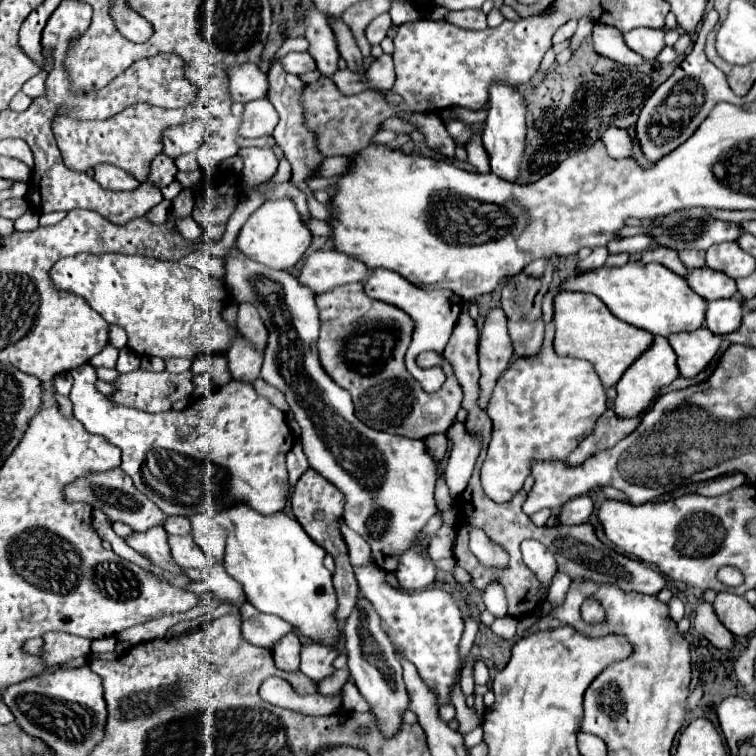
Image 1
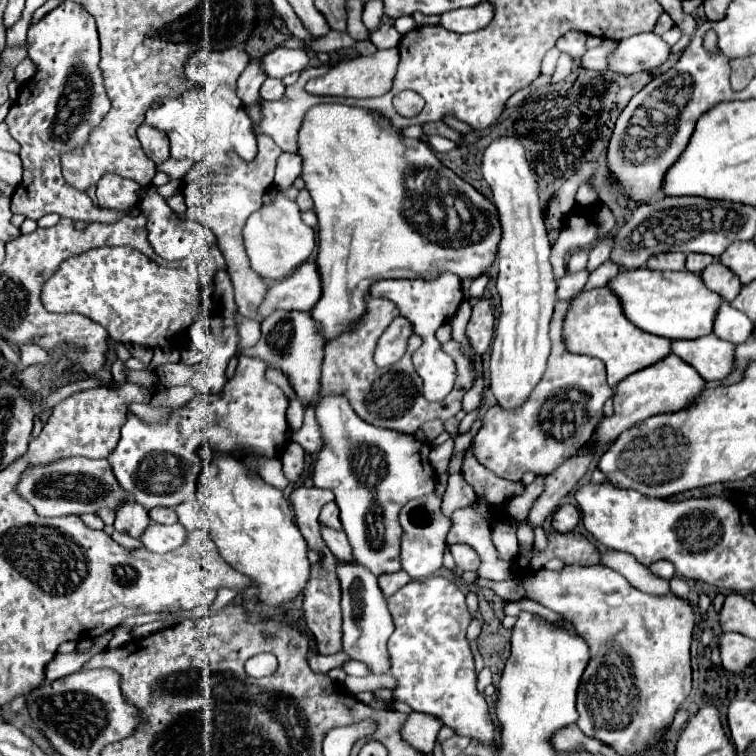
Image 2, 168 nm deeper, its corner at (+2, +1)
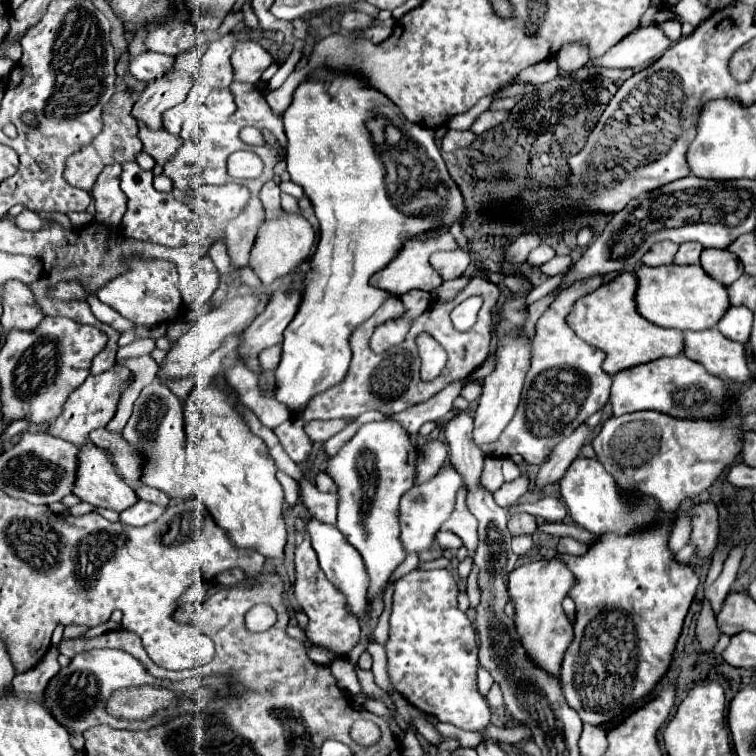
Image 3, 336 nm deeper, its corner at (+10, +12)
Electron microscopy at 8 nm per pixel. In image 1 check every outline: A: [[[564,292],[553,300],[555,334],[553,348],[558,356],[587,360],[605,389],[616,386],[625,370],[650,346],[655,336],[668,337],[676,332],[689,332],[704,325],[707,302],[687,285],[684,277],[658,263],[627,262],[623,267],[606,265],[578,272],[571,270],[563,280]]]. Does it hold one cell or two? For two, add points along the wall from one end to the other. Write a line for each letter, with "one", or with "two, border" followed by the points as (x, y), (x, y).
A: two, border (564, 291), (576, 290), (584, 293), (593, 293), (616, 317), (645, 329), (653, 337)

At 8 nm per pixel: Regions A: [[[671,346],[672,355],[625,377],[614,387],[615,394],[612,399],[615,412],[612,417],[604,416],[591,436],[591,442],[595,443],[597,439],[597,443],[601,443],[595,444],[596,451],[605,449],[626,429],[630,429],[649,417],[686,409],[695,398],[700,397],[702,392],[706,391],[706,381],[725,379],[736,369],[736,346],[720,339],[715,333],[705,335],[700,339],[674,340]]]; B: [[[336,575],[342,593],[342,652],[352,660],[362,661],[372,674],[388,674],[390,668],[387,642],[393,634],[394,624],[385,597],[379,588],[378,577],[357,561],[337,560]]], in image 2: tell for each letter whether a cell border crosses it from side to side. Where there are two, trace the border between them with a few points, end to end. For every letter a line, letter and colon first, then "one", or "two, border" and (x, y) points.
A: two, border (672, 354), (675, 354), (692, 366), (705, 381)
B: one

